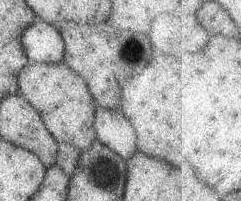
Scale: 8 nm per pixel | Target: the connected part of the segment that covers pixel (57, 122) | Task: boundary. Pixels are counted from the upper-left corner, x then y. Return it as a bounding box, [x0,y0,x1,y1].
[17,62,97,149]

